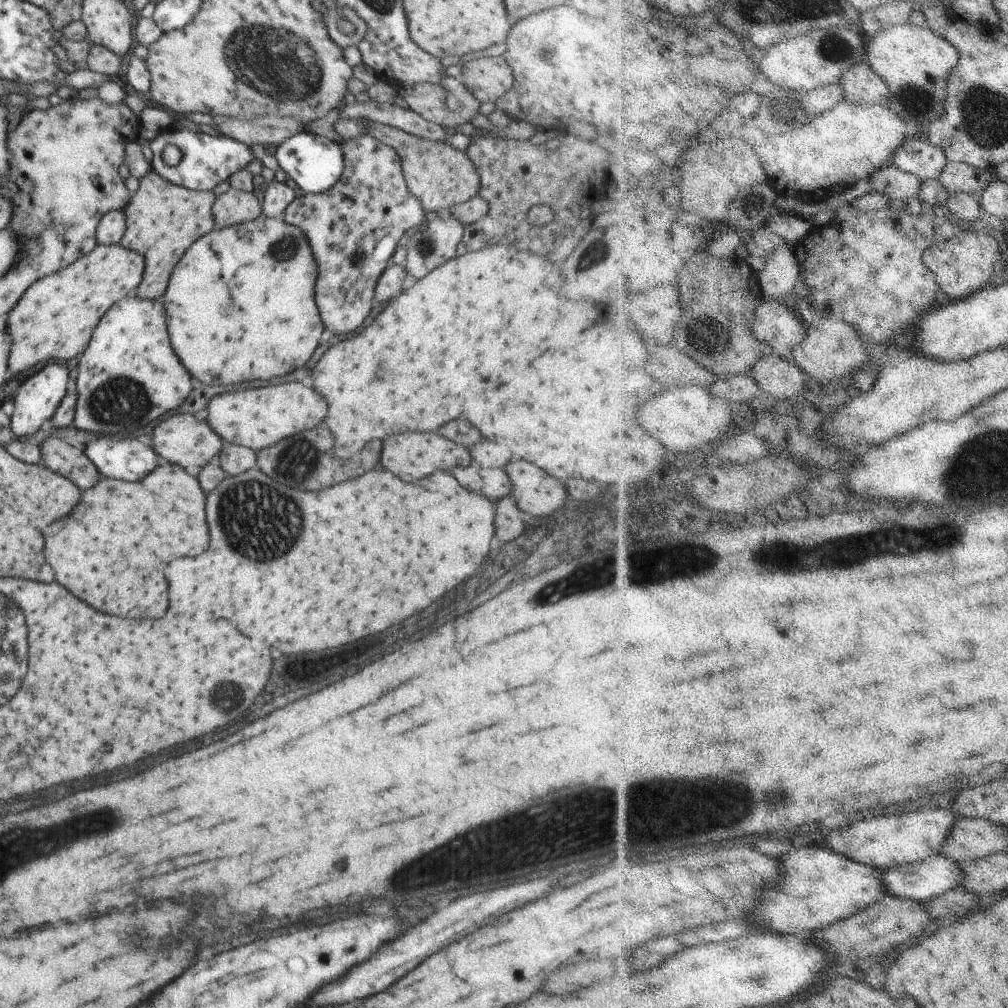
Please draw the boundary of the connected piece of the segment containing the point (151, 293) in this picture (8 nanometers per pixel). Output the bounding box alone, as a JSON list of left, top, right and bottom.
[119,170,217,298]

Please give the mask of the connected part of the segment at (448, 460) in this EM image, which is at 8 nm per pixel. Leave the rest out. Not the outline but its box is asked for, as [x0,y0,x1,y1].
[380,432,470,480]

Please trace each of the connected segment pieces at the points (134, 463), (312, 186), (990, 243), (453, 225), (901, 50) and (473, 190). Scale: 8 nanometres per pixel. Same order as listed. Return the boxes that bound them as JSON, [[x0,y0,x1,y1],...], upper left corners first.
[[83,436,156,480],[274,132,344,195],[925,232,1001,302],[407,217,465,280],[867,23,961,135],[362,118,480,213]]

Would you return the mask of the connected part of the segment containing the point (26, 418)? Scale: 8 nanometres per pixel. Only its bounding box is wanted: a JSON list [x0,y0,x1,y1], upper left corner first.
[11,363,71,438]

